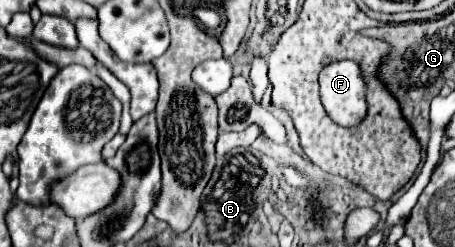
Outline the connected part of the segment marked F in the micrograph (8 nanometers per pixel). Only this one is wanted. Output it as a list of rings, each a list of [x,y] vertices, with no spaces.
[[[352,60],[332,62],[332,64],[324,66],[324,70],[320,72],[320,100],[322,100],[328,116],[344,128],[356,128],[366,118],[366,114],[368,114],[366,88],[368,86],[366,86],[366,80],[364,80],[364,74],[362,74],[358,62],[352,62]]]

